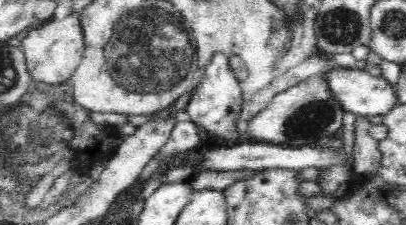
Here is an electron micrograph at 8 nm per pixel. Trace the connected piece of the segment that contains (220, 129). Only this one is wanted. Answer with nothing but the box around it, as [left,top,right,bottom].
[185,54,243,142]

